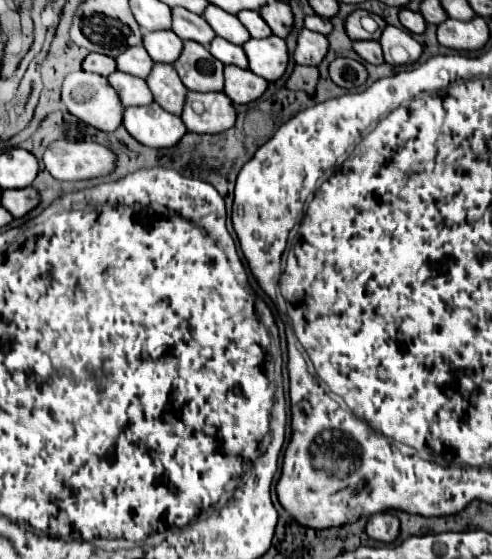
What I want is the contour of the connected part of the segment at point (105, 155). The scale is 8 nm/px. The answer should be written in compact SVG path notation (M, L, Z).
M55 141L49 145L49 149L43 155L43 163L47 167L47 171L59 179L59 181L87 181L87 179L97 179L97 177L105 177L115 169L117 163L117 155L113 155L111 149L99 145L99 143L87 143L87 141Z

